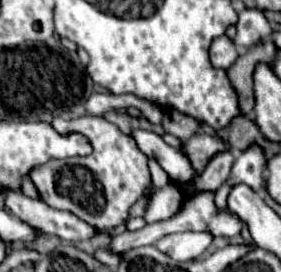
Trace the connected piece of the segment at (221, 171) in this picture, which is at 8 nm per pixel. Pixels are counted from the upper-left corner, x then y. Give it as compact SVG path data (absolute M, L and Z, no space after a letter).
M231 151L217 153L209 161L205 171L201 175L197 175L197 179L193 181L193 193L203 193L203 191L215 193L225 183L225 179L229 177L231 165L233 165L233 153Z

